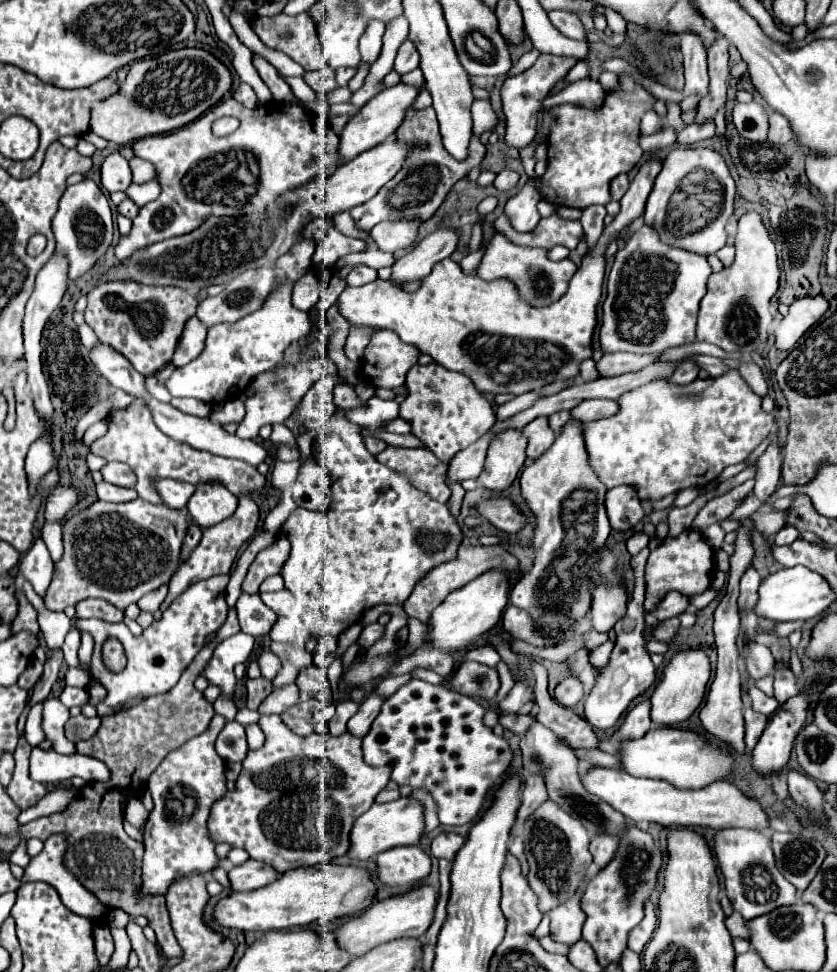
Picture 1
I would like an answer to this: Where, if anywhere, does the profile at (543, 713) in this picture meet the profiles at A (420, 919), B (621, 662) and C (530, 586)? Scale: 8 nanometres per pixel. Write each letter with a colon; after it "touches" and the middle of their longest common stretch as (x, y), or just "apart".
A: apart
B: touches (588, 723)
C: apart

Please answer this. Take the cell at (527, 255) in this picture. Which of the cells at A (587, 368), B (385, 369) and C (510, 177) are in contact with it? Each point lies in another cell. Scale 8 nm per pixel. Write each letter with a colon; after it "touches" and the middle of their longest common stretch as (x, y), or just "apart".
A: apart
B: apart
C: apart

